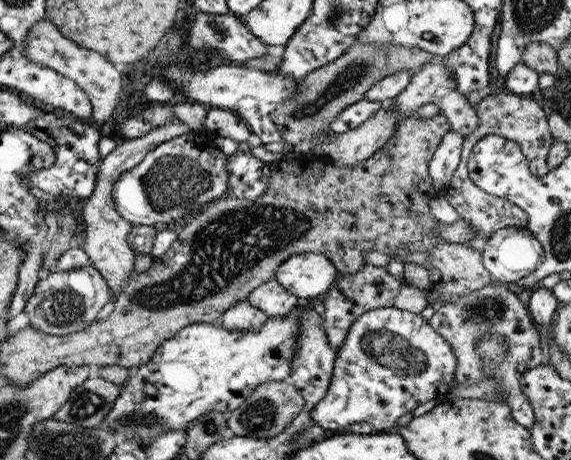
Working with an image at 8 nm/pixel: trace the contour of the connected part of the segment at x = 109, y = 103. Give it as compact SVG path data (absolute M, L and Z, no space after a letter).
M44 18L30 26L30 33L26 34L24 38L24 46L22 46L22 53L36 65L42 67L50 67L56 73L68 77L75 81L87 94L89 101L93 108L94 123L105 124L117 107L117 97L119 96L123 74L110 63L106 61L102 55L98 55L96 51L84 49L76 43L72 43L70 39L66 39L58 27L52 23L52 20Z

